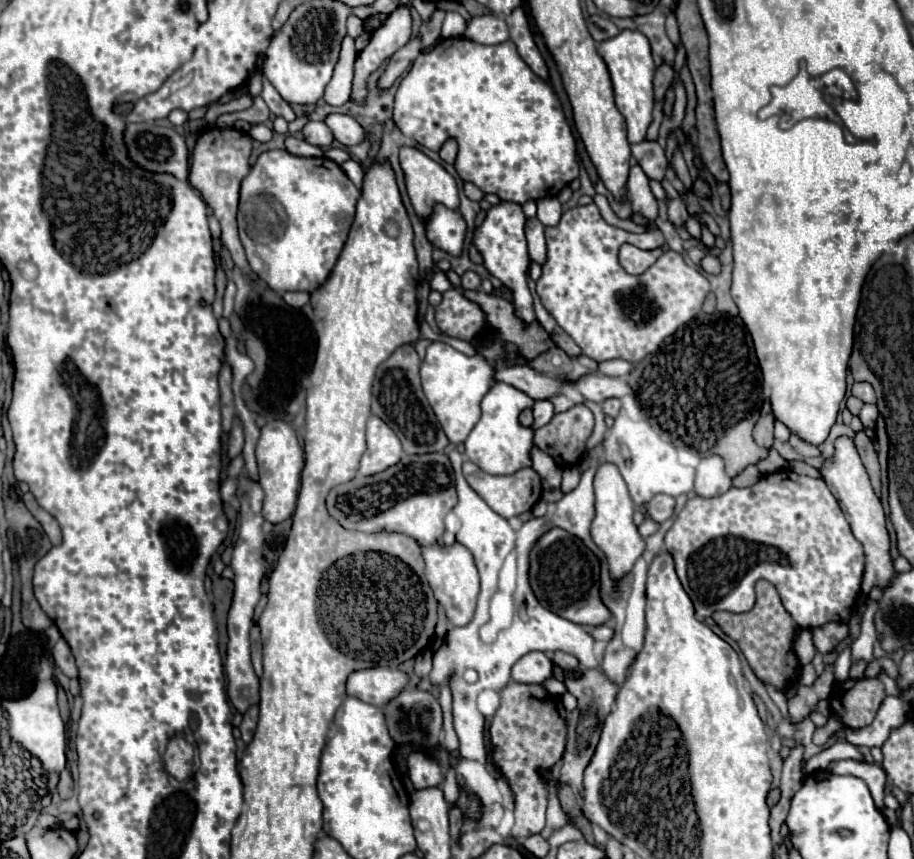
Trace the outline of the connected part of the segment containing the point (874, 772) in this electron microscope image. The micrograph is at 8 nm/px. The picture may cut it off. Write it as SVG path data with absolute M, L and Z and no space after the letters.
M832 761L828 765L828 771L836 773L836 775L854 775L854 777L860 777L866 781L874 801L876 801L876 807L880 811L884 811L884 785L886 785L886 773L874 763L864 763L864 761Z

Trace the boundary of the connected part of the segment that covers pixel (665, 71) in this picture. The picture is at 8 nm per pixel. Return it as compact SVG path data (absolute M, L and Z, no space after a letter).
M662 63L658 69L656 69L656 75L654 75L654 95L656 95L656 101L660 101L666 93L666 89L670 87L674 79L674 69L672 65L666 65Z

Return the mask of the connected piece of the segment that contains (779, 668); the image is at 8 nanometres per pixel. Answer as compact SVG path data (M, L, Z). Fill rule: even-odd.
M768 581L756 583L756 605L748 613L716 611L712 615L712 619L730 639L734 639L738 643L746 661L750 663L756 677L764 685L774 685L778 691L786 691L788 683L798 679L800 663L792 649L796 625L794 625L790 613L784 609L784 605L778 597L778 591L772 583L768 583Z

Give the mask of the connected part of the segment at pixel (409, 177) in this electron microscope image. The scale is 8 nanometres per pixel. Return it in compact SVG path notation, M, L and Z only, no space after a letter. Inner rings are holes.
M400 147L400 167L404 171L404 181L406 181L406 191L412 201L414 211L422 221L426 221L428 213L432 211L434 203L444 203L450 209L458 209L458 187L454 177L434 159L424 155L416 147Z

